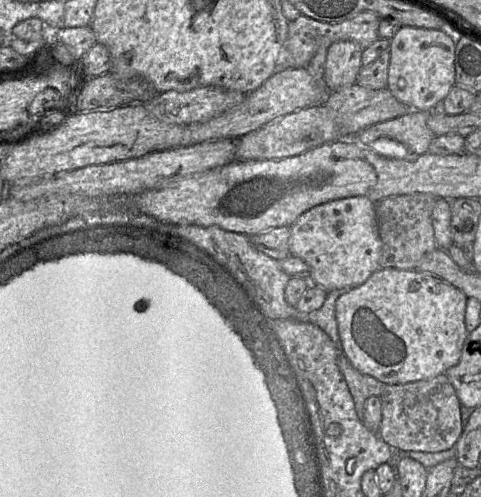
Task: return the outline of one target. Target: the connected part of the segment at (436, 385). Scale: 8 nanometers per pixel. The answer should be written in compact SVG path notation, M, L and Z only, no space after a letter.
M441 373L434 378L385 385L380 394L382 420L380 437L398 451L441 452L455 447L463 432L461 402L455 388Z

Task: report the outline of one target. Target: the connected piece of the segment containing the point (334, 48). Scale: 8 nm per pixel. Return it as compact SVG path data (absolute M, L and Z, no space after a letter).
M349 40L336 41L328 47L324 84L330 91L357 82L362 67L363 50L360 45Z

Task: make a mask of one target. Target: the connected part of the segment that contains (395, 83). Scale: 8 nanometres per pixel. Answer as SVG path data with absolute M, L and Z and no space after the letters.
M403 26L391 39L389 49L387 88L392 95L410 110L431 112L440 110L440 104L455 85L455 43L441 29L426 29Z

